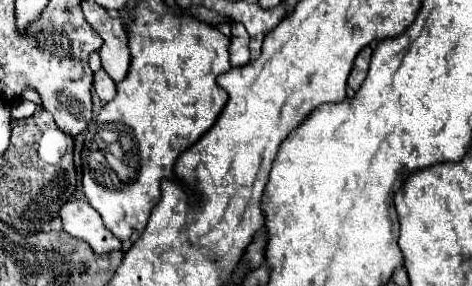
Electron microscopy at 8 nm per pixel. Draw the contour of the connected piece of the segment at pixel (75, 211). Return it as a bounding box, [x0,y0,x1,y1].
[60,200,122,254]

